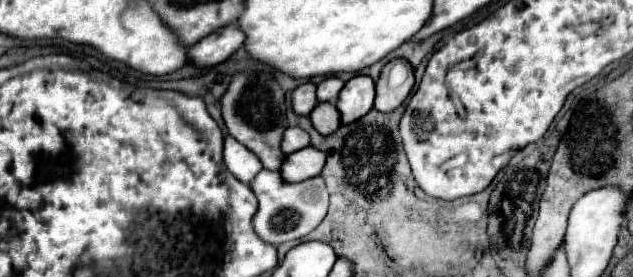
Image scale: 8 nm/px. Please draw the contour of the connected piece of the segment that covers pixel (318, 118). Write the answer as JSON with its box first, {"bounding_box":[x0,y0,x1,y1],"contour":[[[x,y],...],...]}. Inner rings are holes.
{"bounding_box":[309,102,341,136],"contour":[[[325,102],[325,104],[317,104],[317,106],[313,108],[313,112],[309,114],[309,120],[311,120],[313,128],[315,128],[317,132],[325,134],[325,136],[333,134],[333,132],[341,126],[337,108],[335,108],[333,104],[327,104],[327,102]]]}

